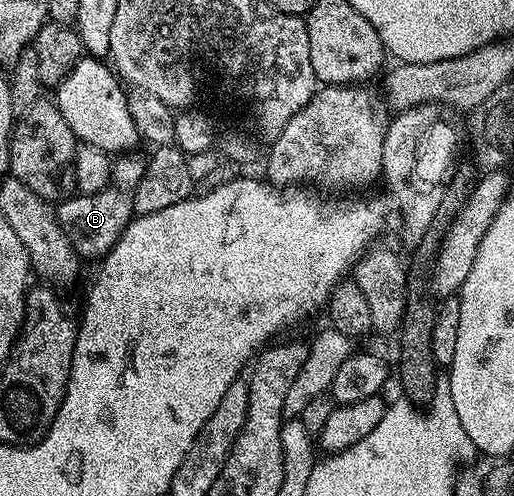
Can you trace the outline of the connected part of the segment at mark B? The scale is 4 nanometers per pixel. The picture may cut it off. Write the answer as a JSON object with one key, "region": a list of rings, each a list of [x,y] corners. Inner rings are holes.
{"region":[[[121,154],[113,162],[112,177],[98,193],[77,194],[59,204],[58,215],[62,220],[63,228],[71,236],[72,246],[77,254],[85,260],[87,258],[99,260],[107,255],[134,218],[134,189],[138,189],[138,181],[142,181],[146,162],[143,154],[141,156],[136,154]]]}

